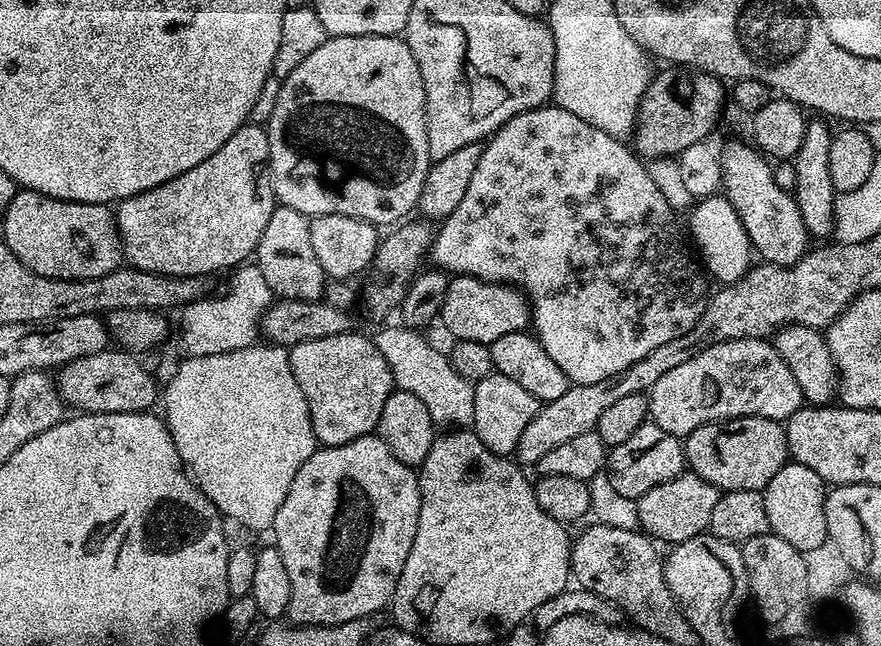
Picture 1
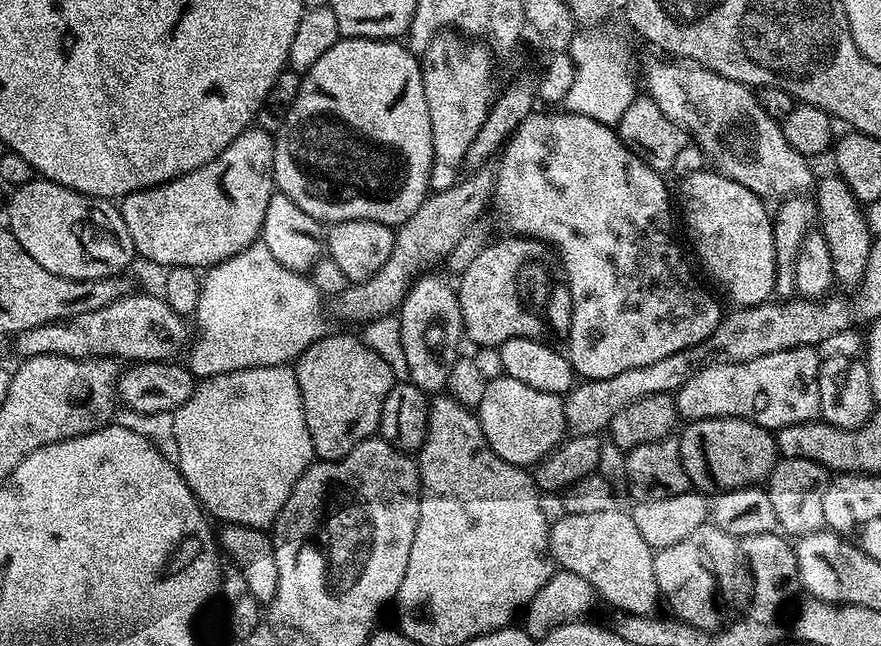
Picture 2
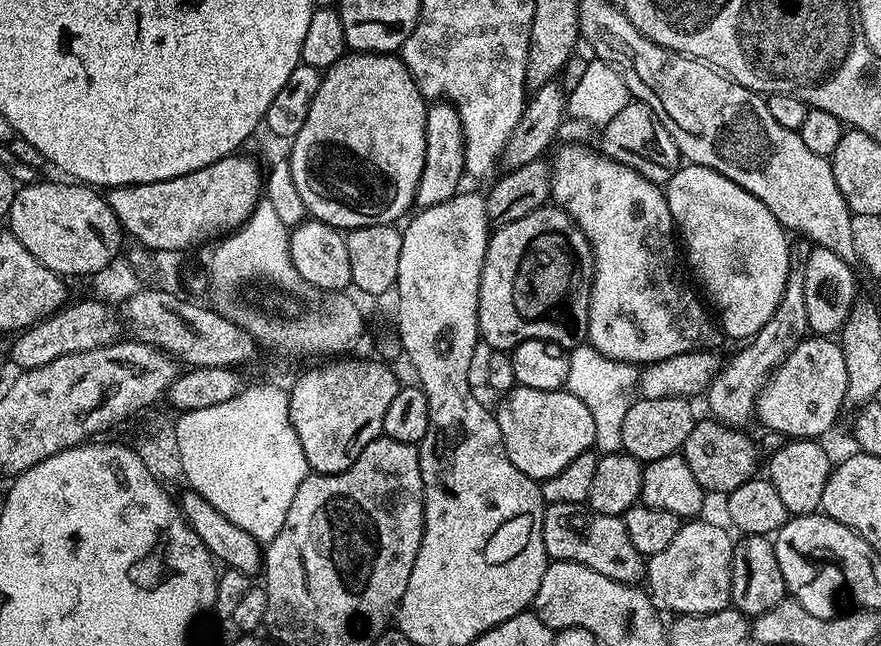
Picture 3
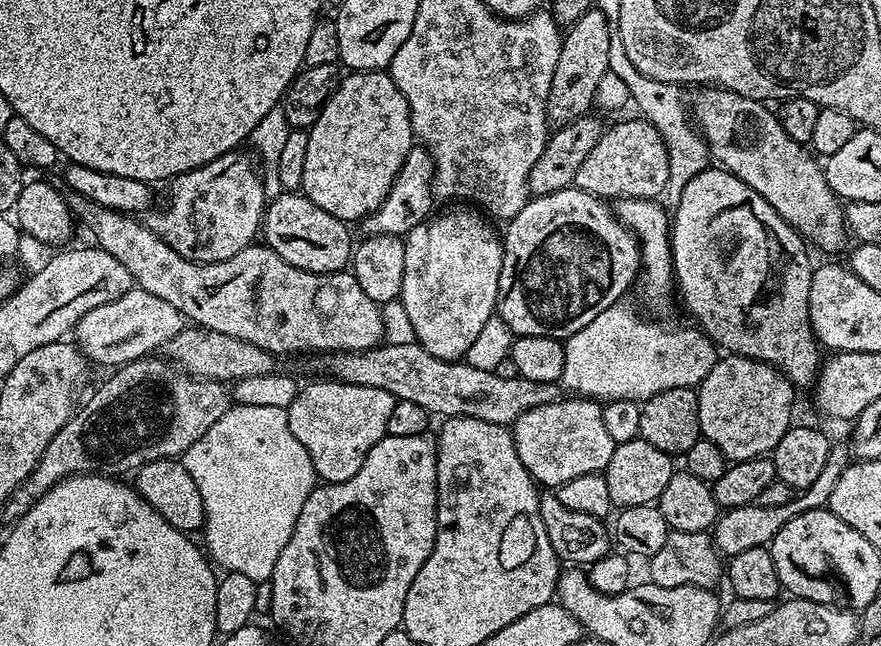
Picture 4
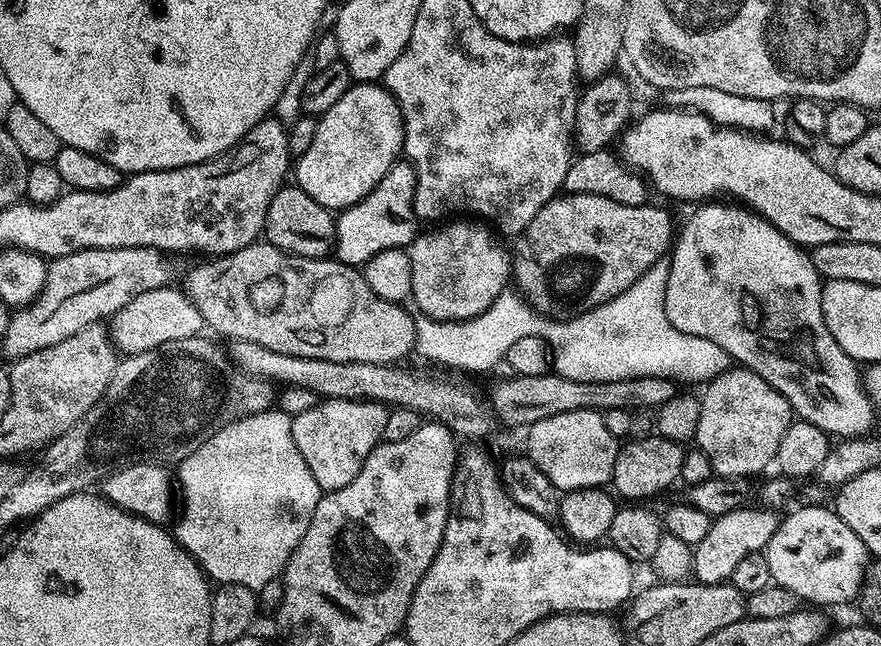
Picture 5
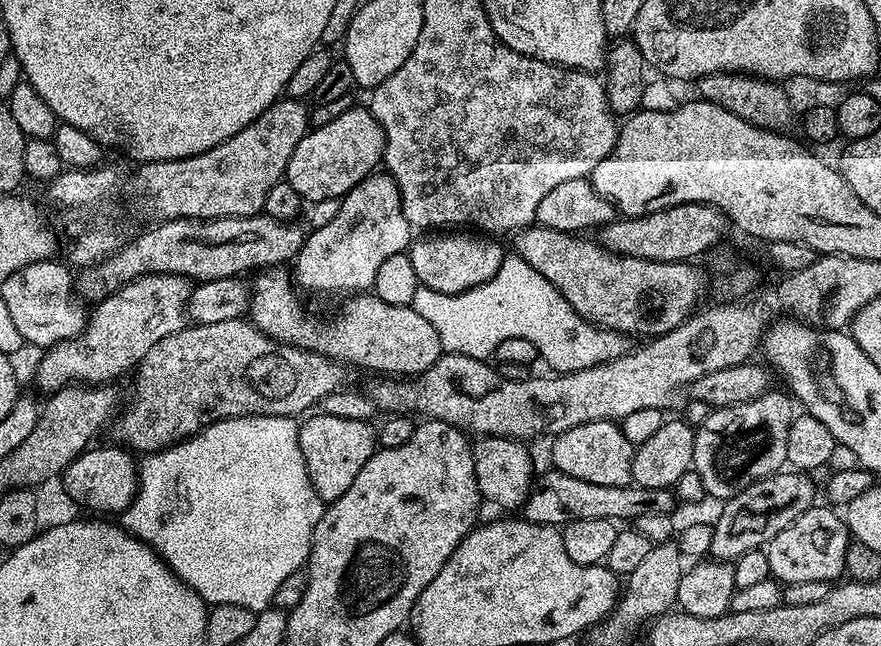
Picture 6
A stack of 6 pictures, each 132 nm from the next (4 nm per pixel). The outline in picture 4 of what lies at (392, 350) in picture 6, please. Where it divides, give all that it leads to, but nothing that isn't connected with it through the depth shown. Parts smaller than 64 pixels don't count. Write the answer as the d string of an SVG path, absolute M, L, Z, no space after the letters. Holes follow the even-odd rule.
M74 194L71 210L75 219L84 224L92 234L95 245L117 258L131 274L133 283L147 293L169 302L183 318L209 332L229 334L240 341L250 342L273 355L282 356L290 352L316 350L318 354L328 352L361 352L376 347L383 341L384 323L381 307L368 298L358 285L351 271L316 273L291 266L265 244L253 244L240 250L225 262L198 264L182 258L176 250L158 238L143 221L131 215L99 206L98 203Z

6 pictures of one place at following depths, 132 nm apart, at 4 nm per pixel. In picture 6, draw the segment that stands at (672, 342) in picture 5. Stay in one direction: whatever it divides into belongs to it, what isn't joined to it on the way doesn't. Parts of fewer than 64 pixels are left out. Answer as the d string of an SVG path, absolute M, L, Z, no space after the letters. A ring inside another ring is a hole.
M515 254L505 255L494 278L465 292L442 294L433 288L420 287L411 308L434 326L445 353L457 352L475 360L487 361L498 342L506 342L506 338L527 338L534 342L537 353L556 374L606 364L630 351L627 335L601 330L584 320L549 280Z

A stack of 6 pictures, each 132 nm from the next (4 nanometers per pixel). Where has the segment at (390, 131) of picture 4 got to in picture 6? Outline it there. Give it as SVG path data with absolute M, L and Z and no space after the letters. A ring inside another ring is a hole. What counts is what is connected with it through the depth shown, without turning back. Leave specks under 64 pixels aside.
M354 106L346 110L346 114L338 114L334 122L326 122L326 126L312 128L298 142L294 154L290 154L286 182L294 186L301 201L308 200L332 200L339 201L350 189L358 186L365 178L372 175L381 167L384 159L384 131L379 122L374 118L374 114L367 107L360 108Z

